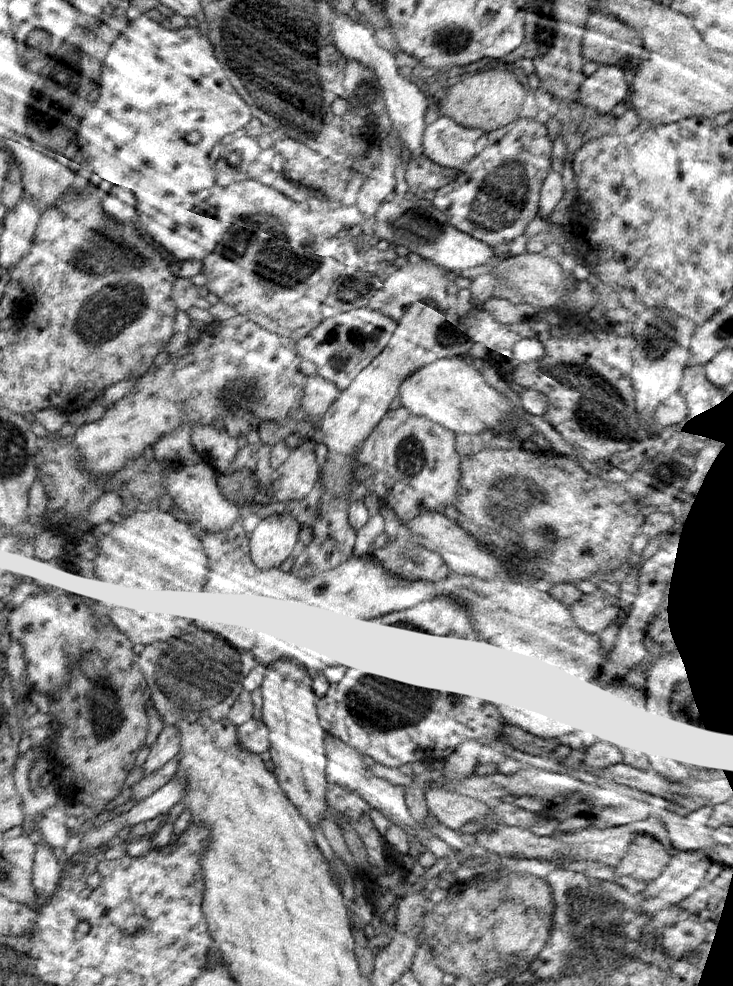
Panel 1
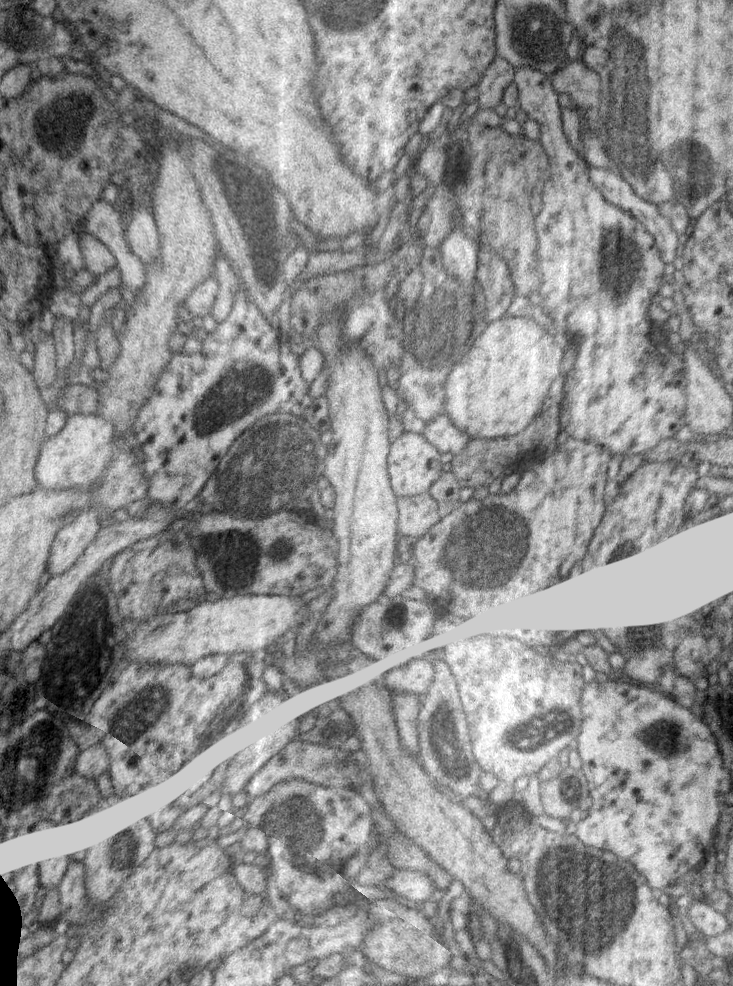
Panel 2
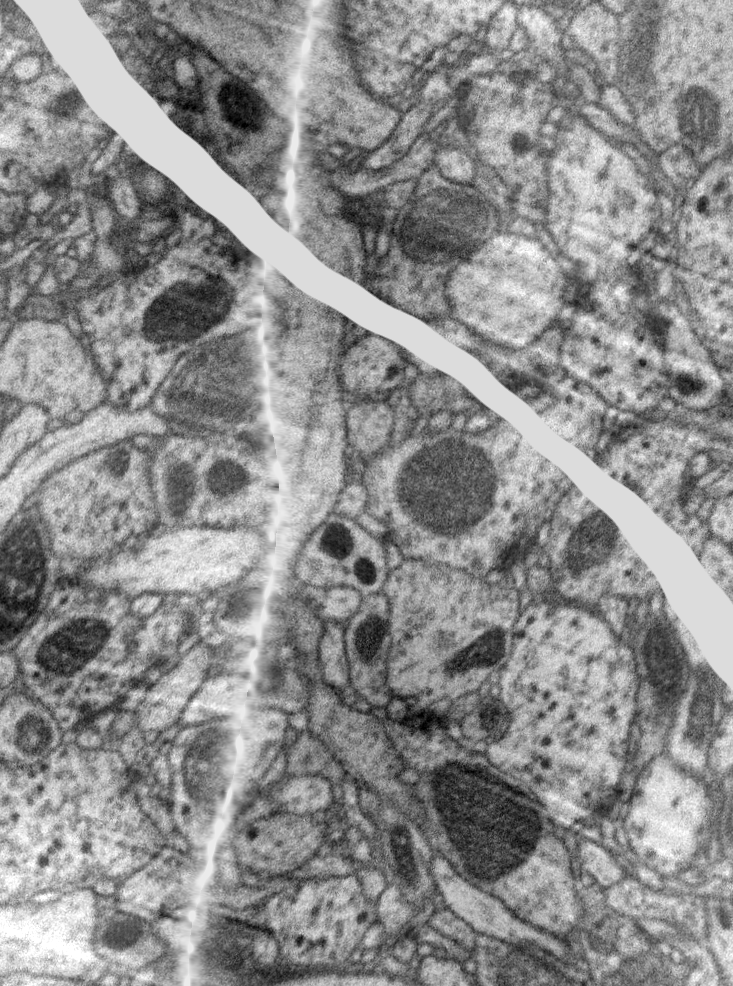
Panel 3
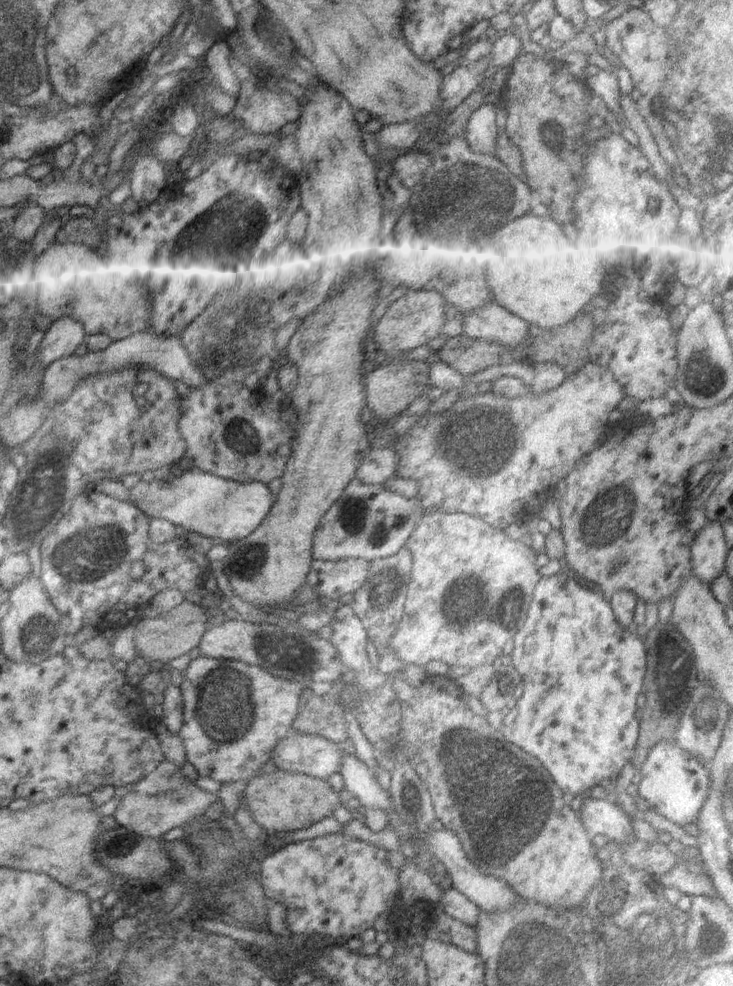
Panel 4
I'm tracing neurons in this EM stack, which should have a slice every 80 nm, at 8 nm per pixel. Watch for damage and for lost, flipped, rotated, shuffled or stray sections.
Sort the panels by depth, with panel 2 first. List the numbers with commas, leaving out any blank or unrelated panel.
2, 3, 4, 1

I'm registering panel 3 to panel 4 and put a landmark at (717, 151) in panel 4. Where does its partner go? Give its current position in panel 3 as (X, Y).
(694, 136)

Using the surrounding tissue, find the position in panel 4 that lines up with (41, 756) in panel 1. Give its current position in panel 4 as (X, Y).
(607, 91)

